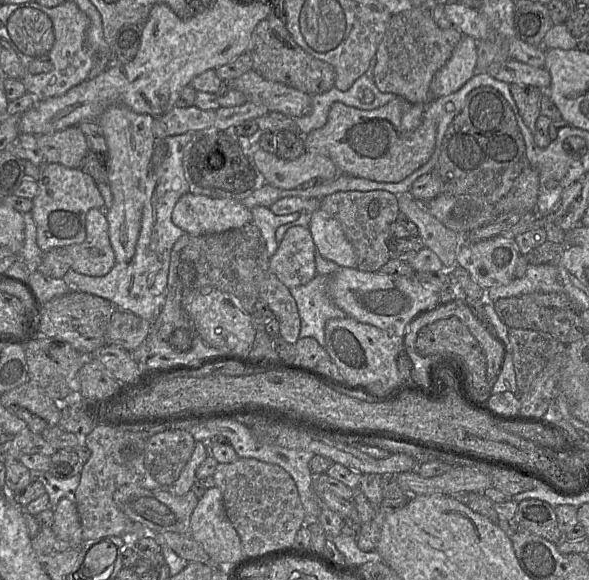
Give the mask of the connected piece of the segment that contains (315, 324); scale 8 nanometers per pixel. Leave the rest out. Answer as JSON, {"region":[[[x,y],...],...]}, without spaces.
{"region":[[[316,274],[309,283],[289,289],[301,320],[299,338],[312,337],[323,347],[326,322],[347,316],[327,295],[330,277]]]}

